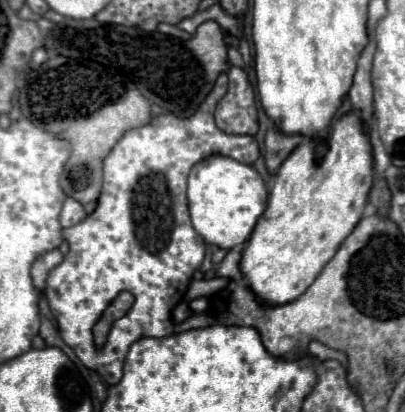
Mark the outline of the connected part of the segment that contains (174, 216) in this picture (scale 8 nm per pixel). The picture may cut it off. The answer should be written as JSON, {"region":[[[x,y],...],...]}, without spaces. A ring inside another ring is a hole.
{"region":[[[222,73],[214,89],[208,93],[206,101],[198,107],[198,113],[192,117],[176,117],[172,113],[158,115],[152,123],[136,127],[126,131],[120,141],[114,145],[114,149],[104,159],[104,179],[102,179],[102,193],[98,199],[98,205],[94,213],[90,213],[84,221],[80,221],[74,227],[68,227],[62,231],[64,239],[70,245],[70,253],[64,257],[64,261],[50,271],[50,277],[46,281],[44,295],[48,299],[50,311],[58,323],[60,335],[66,345],[74,347],[78,359],[88,367],[100,373],[100,377],[116,385],[122,379],[122,365],[126,359],[126,353],[130,345],[142,337],[168,337],[174,331],[172,323],[172,307],[184,297],[184,291],[188,289],[188,283],[192,279],[192,273],[200,267],[204,259],[204,241],[190,225],[188,215],[188,203],[186,203],[186,179],[198,161],[222,153],[226,157],[232,157],[240,163],[252,165],[258,155],[258,143],[250,135],[228,135],[220,131],[214,123],[214,109],[224,93],[228,89],[228,75]],[[120,291],[130,291],[134,295],[132,309],[112,323],[112,329],[106,337],[106,343],[102,349],[96,349],[92,343],[92,327],[102,317],[104,309],[112,303],[112,299]]]}

